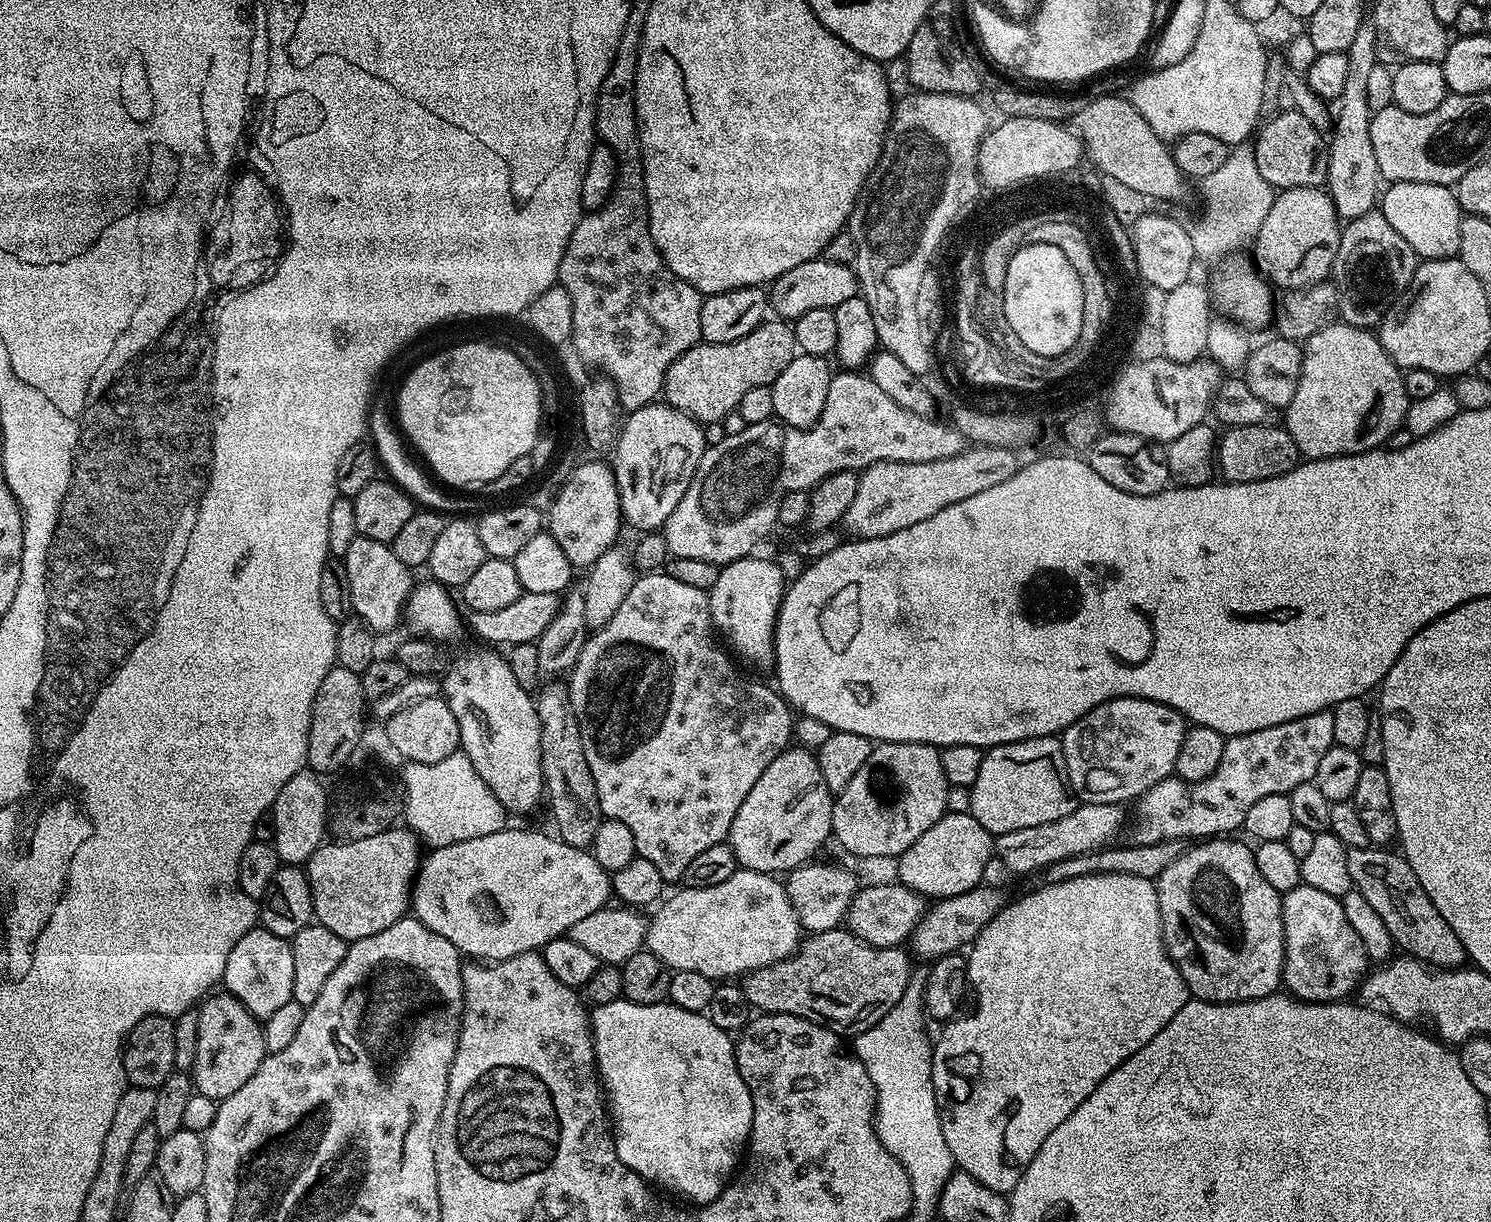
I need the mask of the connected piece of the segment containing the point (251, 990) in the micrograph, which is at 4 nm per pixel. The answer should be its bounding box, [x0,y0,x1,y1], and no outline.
[222,926,294,1018]

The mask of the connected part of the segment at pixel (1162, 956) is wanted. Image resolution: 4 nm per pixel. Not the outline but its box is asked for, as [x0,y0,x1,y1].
[932,874,1190,1194]

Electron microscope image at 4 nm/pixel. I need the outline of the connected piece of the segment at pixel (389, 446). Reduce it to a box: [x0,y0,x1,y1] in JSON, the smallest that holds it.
[368,405,486,516]

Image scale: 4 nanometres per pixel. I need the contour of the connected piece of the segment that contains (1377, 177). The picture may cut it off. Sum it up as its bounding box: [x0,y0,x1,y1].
[1326,22,1382,221]

